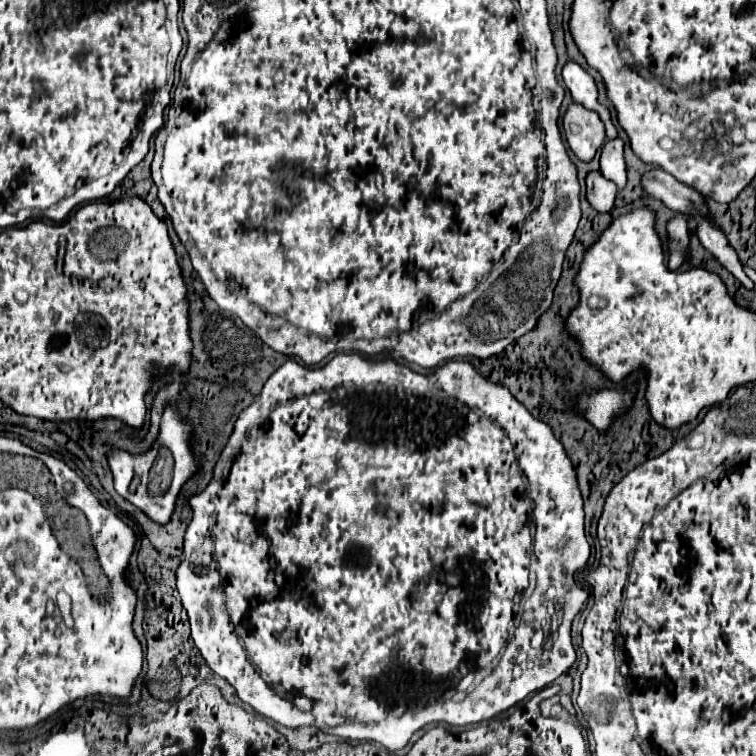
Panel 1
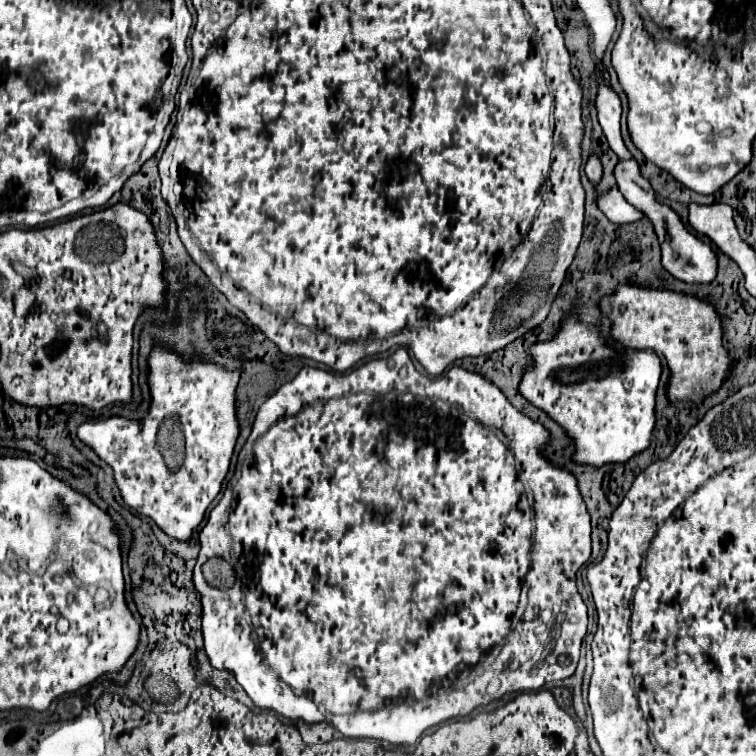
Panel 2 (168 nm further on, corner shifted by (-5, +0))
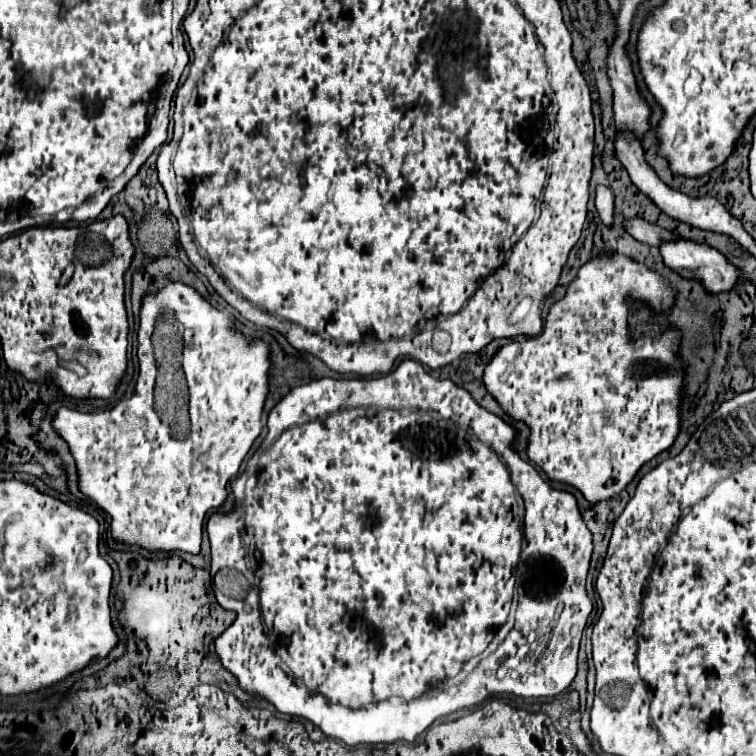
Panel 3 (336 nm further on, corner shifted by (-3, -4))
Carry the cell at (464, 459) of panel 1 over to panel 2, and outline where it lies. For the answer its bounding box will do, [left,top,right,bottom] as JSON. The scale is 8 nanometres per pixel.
[194,348,591,744]

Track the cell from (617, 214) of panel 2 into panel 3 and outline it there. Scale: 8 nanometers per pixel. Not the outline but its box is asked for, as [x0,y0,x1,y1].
[622,218,676,246]

